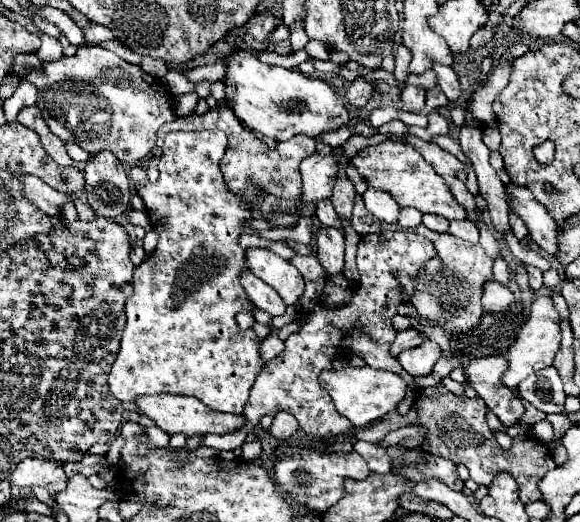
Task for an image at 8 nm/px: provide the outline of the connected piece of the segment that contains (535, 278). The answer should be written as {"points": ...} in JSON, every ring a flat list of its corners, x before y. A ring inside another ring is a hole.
{"points":[[527,265,527,275,529,275,529,285,533,291,539,291,543,287,543,273,533,267,533,265]]}

